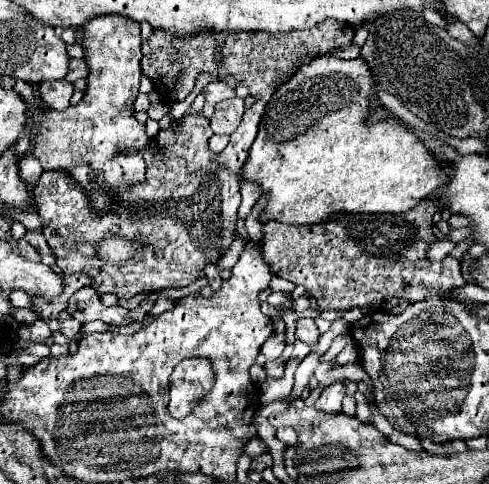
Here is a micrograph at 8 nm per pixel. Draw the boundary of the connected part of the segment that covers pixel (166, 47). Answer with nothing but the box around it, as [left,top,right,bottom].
[142,29,220,101]

